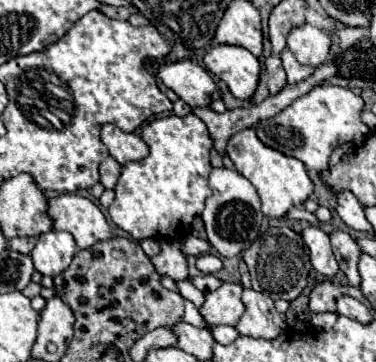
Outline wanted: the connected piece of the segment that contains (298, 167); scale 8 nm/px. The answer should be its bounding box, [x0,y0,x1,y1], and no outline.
[226,127,314,219]

